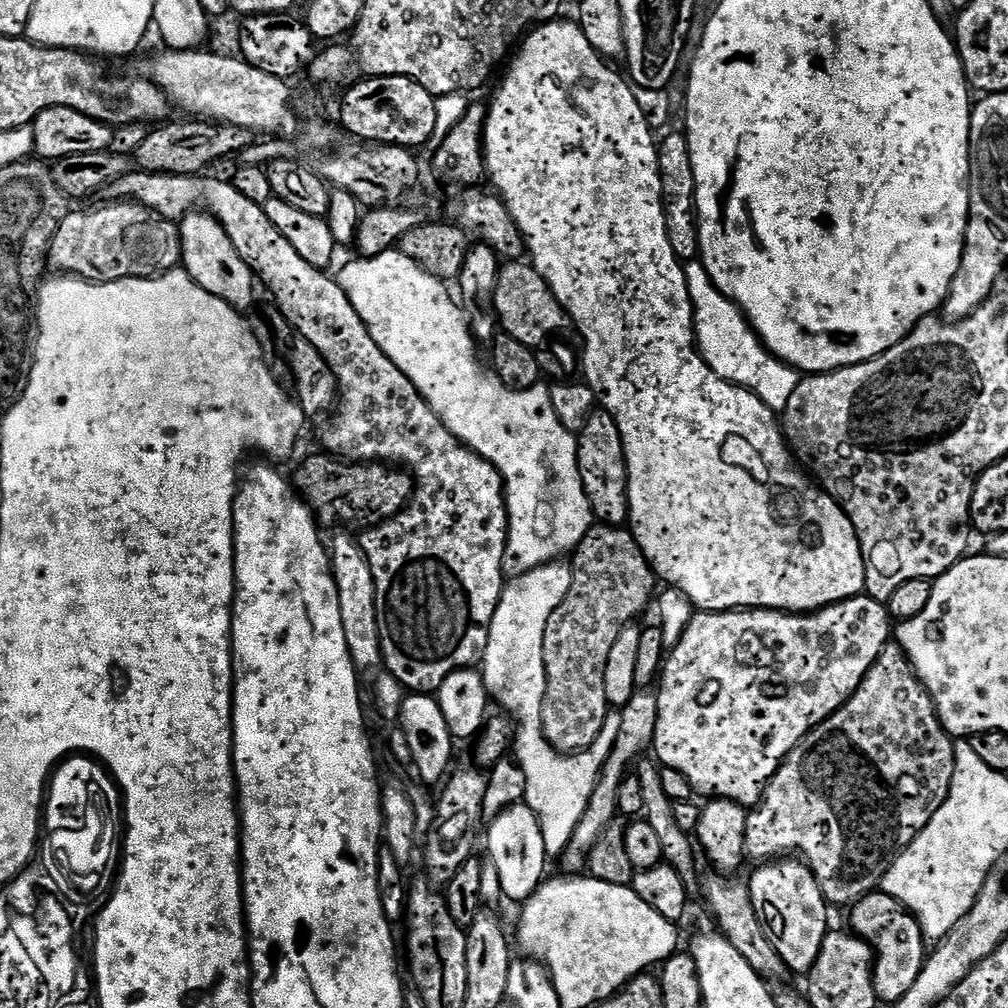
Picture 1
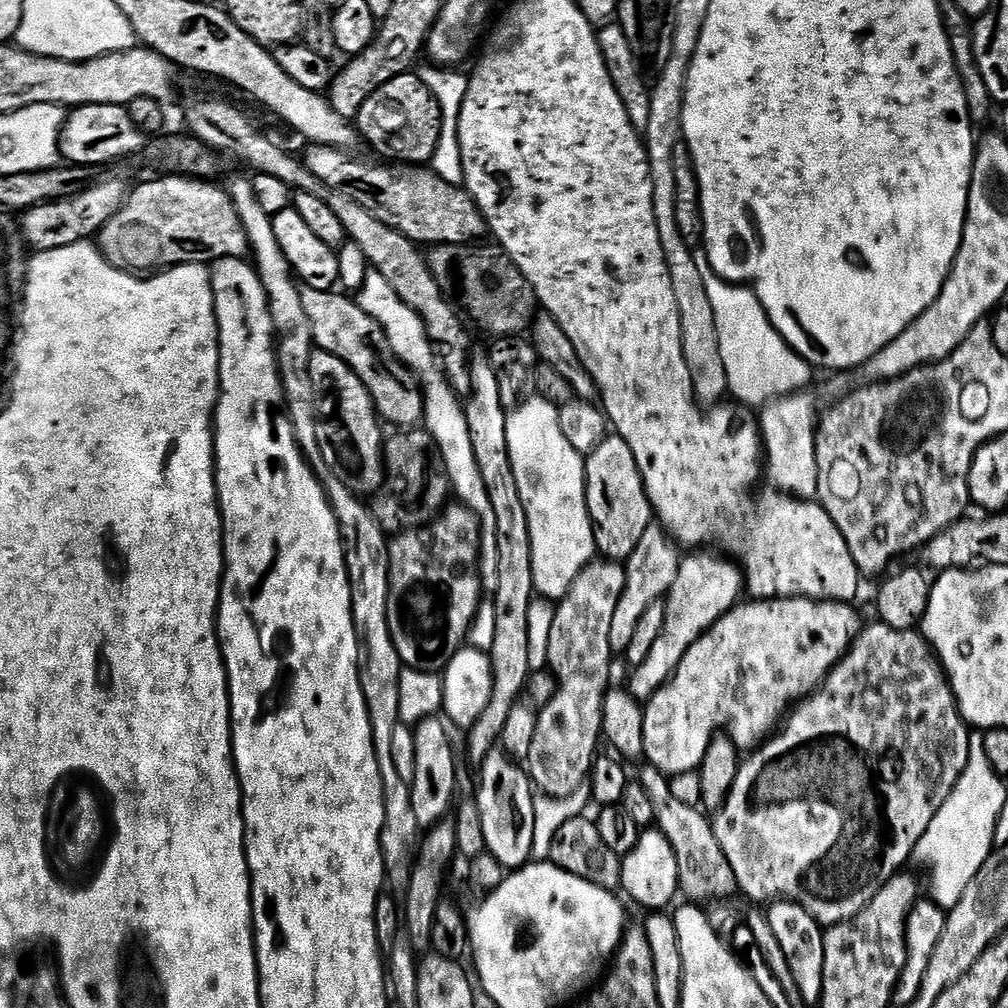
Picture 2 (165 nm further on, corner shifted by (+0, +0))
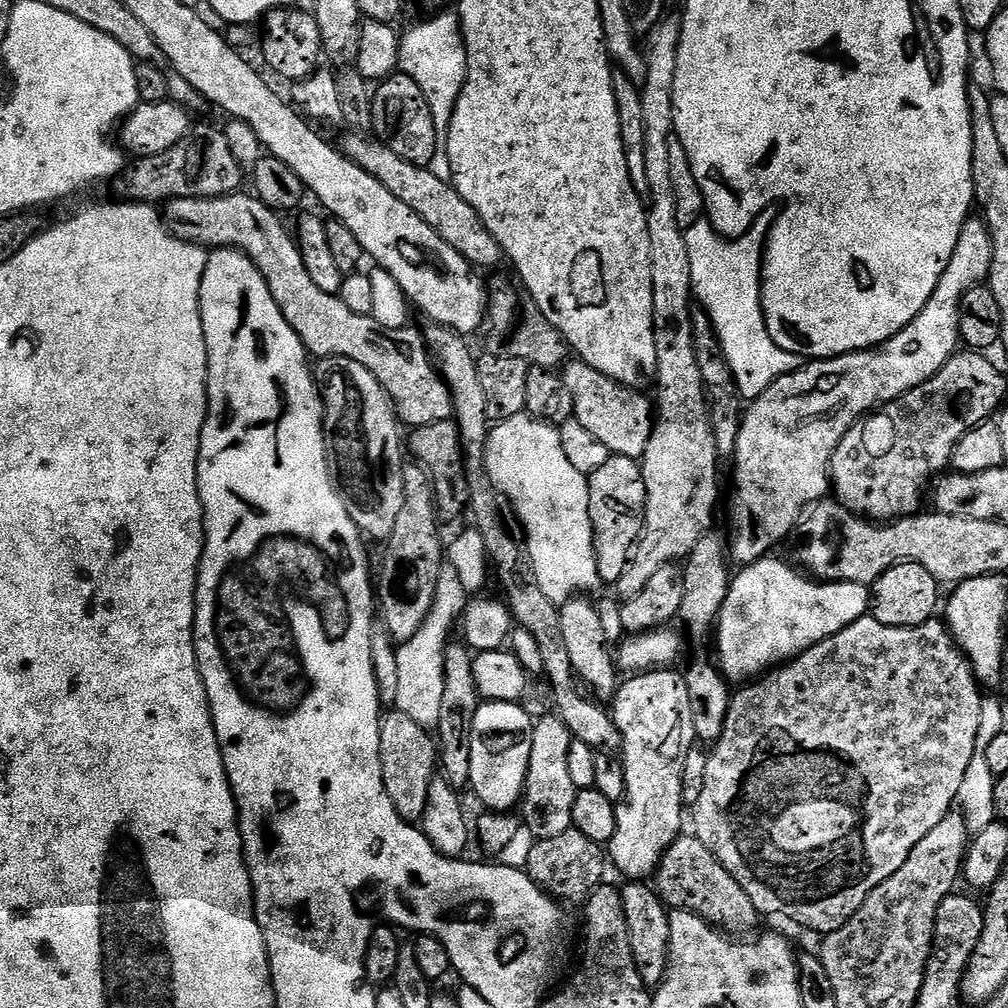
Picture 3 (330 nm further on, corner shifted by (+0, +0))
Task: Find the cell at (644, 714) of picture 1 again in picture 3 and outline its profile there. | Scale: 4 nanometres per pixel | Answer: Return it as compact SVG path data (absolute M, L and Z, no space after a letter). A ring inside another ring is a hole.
M980 218L968 219L967 222L964 223L964 229L958 238L958 246L954 250L954 254L950 258L950 262L946 266L946 270L938 282L934 294L930 294L930 302L914 318L914 322L907 324L897 336L890 338L885 344L880 345L878 348L866 348L862 352L851 352L845 356L836 356L833 360L813 360L805 363L798 371L791 372L790 374L786 374L782 378L775 380L775 382L773 382L773 384L770 385L758 399L751 401L751 403L747 405L746 411L743 413L740 422L740 434L737 438L736 449L734 451L734 459L736 458L736 493L732 496L732 536L730 535L730 556L735 563L737 560L737 565L747 566L750 564L757 564L758 561L765 559L765 557L771 553L768 552L771 548L778 547L787 536L789 539L789 537L795 533L805 513L807 513L813 506L821 503L821 501L829 495L832 455L838 450L838 446L842 442L844 435L855 427L861 418L869 415L873 410L890 403L891 400L896 400L902 394L906 394L910 390L922 386L922 382L934 378L934 374L938 374L938 370L942 370L942 366L946 366L948 359L956 355L962 344L960 338L960 309L963 305L964 298L973 288L983 285L985 281L987 281L988 276L992 273L993 258L994 246L992 245L992 234L988 230L988 225Z

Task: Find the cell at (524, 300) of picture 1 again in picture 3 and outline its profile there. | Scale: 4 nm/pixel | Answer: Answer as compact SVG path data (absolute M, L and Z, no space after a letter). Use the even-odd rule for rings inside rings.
M579 358L569 359L563 365L562 375L570 390L573 417L582 422L582 426L602 442L602 446L606 446L608 453L639 461L650 442L654 423L653 401L649 397L647 400L639 391L615 384Z

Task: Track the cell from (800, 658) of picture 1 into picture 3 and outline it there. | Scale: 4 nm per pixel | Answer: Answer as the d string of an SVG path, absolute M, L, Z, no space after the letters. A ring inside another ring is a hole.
M649 670L639 674L632 674L627 677L628 681L621 683L614 697L614 701L610 706L610 715L617 726L617 730L621 732L621 749L622 761L625 770L626 780L626 798L618 804L616 809L616 817L618 818L618 826L614 830L614 838L607 844L606 852L610 857L610 864L617 868L622 875L628 876L629 881L644 882L655 873L660 866L660 859L666 854L668 848L676 841L677 836L681 835L682 828L682 812L684 812L681 776L683 774L684 760L687 754L697 743L697 736L694 728L694 717L691 713L690 693L687 689L685 677L680 672L672 672L676 670Z

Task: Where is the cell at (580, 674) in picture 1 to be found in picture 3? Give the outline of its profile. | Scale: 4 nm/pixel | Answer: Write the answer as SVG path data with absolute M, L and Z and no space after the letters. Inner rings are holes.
M556 714L544 716L535 721L532 729L532 745L530 746L530 766L528 777L524 783L524 795L522 797L522 824L523 827L536 840L546 838L558 838L558 834L566 834L566 830L572 827L572 815L574 814L574 798L578 789L570 778L570 746L573 736L571 730L564 725L563 721Z

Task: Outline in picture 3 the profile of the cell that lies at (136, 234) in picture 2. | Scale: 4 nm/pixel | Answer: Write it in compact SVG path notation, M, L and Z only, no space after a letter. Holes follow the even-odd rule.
M241 190L214 200L178 196L174 200L167 201L162 212L164 223L173 236L191 244L209 250L236 248L239 252L244 252L246 258L250 258L250 262L254 262L254 266L262 274L274 302L278 302L278 310L282 310L282 318L290 322L294 334L298 334L298 338L309 353L313 357L343 358L366 366L366 370L370 370L370 374L374 374L374 378L378 378L378 382L386 390L401 425L409 424L409 429L415 430L422 426L430 426L434 422L453 419L452 395L448 384L440 375L440 369L436 367L429 353L427 344L424 343L421 329L409 326L393 328L389 331L383 328L373 316L354 314L354 310L347 308L346 302L342 302L339 295L331 296L326 294L326 290L318 290L317 284L310 279L310 274L306 274L306 262L302 262L300 247L296 244L289 225L287 228L280 221L283 220L281 213L270 210L255 194L248 193L247 196L246 192Z

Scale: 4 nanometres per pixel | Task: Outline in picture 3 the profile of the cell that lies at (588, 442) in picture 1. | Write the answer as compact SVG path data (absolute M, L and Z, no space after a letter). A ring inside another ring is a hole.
M609 455L606 466L588 477L588 489L598 574L605 585L614 586L622 578L644 528L646 482L642 478L642 467L625 456Z

